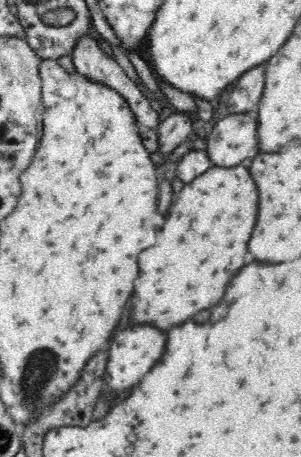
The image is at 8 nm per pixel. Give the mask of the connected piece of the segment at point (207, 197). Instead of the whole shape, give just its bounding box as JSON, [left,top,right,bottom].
[131,165,257,331]

